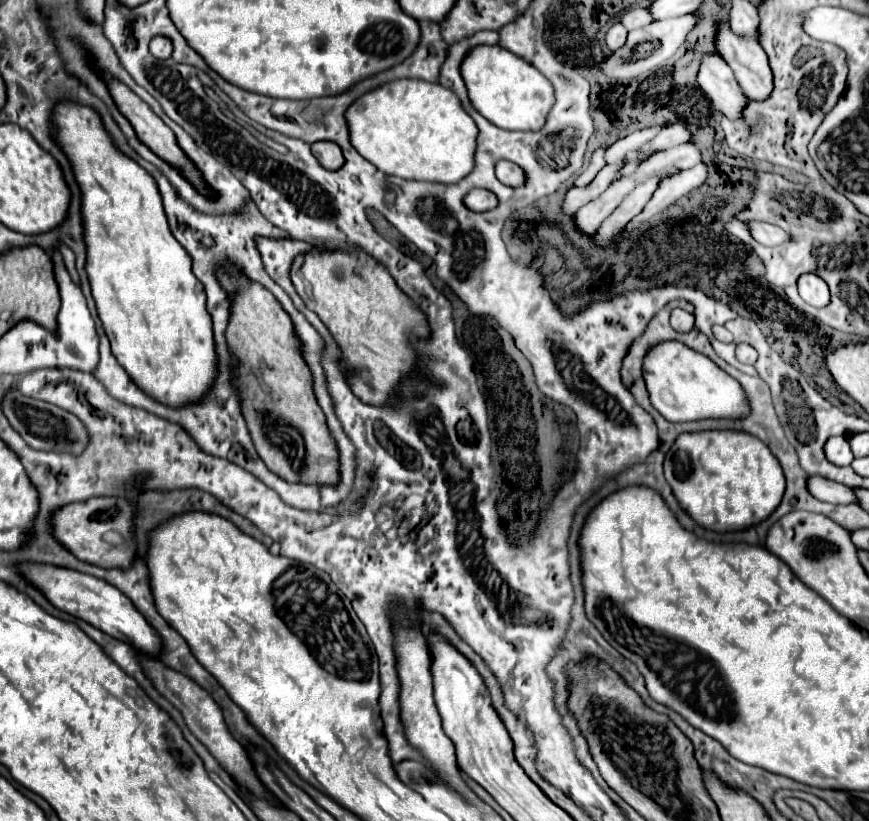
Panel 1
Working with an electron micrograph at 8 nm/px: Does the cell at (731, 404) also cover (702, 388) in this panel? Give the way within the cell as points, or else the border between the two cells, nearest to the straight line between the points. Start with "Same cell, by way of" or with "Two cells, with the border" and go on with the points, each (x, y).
Same cell, by way of (714, 400)

